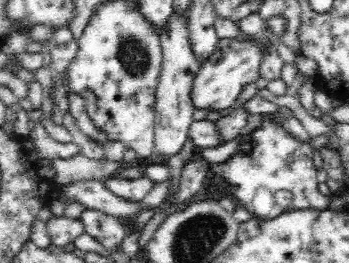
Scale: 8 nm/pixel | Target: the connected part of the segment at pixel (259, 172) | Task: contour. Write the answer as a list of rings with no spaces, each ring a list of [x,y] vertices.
[[[263,114],[263,122],[262,124],[255,129],[253,132],[245,136],[245,140],[241,141],[243,143],[244,141],[248,141],[251,144],[251,150],[249,153],[242,153],[239,151],[235,151],[234,154],[225,162],[218,163],[210,163],[210,171],[217,175],[217,177],[221,177],[225,183],[228,183],[229,187],[229,193],[235,197],[235,199],[239,200],[239,203],[241,203],[242,207],[247,209],[251,215],[257,220],[263,220],[263,221],[269,221],[274,220],[275,218],[278,218],[282,215],[282,213],[291,211],[291,210],[303,210],[303,209],[313,209],[317,212],[322,212],[323,210],[329,209],[329,203],[333,200],[332,196],[327,197],[326,195],[323,195],[320,192],[320,189],[318,188],[319,182],[317,182],[317,167],[313,164],[313,153],[315,153],[315,150],[311,148],[311,146],[307,143],[301,142],[298,139],[295,139],[293,136],[290,136],[289,134],[285,133],[285,130],[279,126],[279,124],[275,124],[275,122],[271,122],[271,119],[269,119],[268,115]]]

